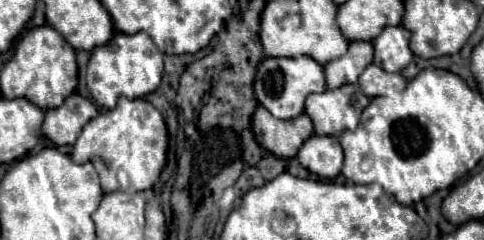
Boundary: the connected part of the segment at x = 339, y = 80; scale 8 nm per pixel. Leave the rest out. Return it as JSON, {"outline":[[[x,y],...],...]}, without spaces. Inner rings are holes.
{"outline":[[[355,40],[349,44],[345,56],[325,64],[327,88],[339,88],[343,84],[355,84],[359,74],[373,62],[373,44]]]}

